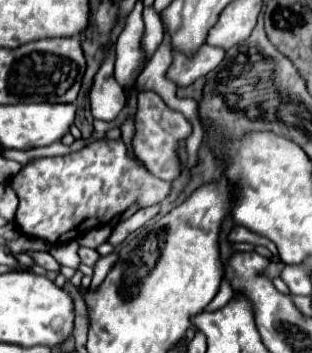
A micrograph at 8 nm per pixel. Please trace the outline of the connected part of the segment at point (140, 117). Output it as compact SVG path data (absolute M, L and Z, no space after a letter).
M141 90L137 94L137 114L135 114L135 138L133 138L133 150L137 158L145 164L145 168L161 178L171 182L175 176L179 176L179 160L177 160L177 144L179 140L185 140L191 134L191 124L189 120L177 112L171 110L155 92Z

